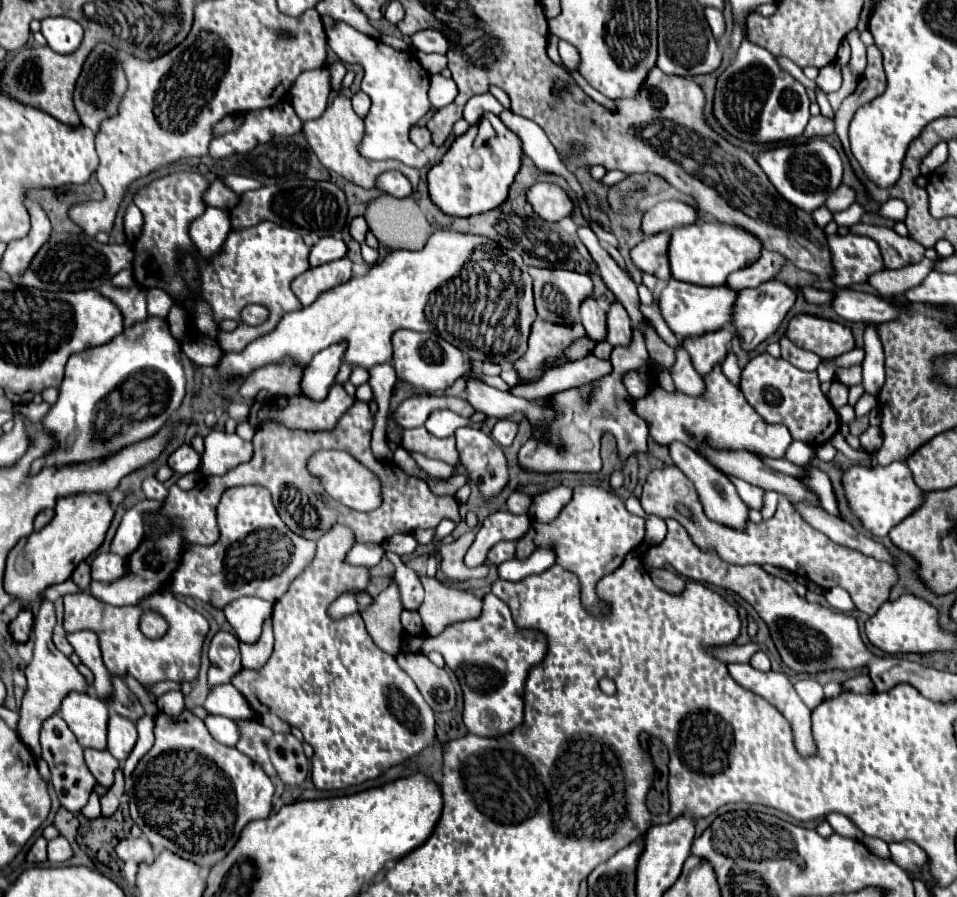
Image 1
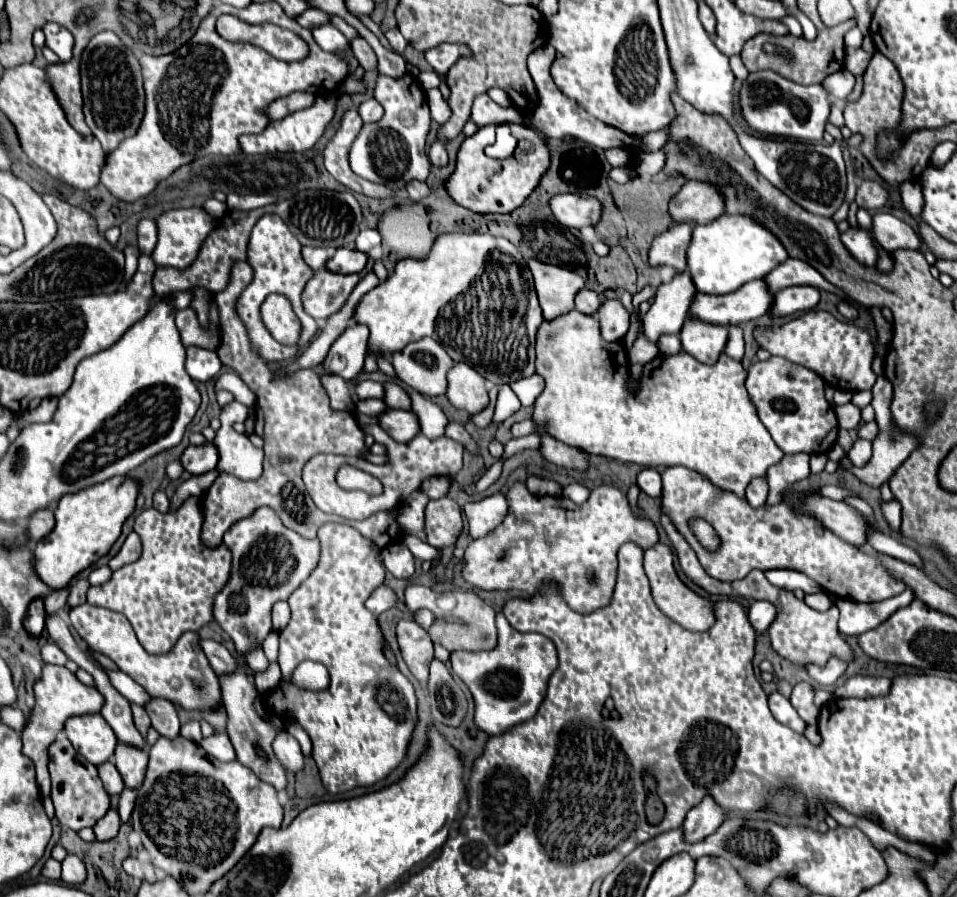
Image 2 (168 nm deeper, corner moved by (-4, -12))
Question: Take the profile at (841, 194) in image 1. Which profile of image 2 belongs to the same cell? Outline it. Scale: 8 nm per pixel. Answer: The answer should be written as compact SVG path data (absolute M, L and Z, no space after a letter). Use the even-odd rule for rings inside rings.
M861 182L857 186L857 196L855 196L855 204L859 208L865 208L869 212L875 212L879 208L883 208L887 202L887 190L883 186L879 186L877 182Z

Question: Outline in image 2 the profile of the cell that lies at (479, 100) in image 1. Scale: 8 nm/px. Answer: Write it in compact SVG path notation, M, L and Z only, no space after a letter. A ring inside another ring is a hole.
M481 94L475 98L473 102L473 114L471 120L481 128L487 124L525 124L523 116L517 110L511 108L503 108L499 104L495 104L487 94Z

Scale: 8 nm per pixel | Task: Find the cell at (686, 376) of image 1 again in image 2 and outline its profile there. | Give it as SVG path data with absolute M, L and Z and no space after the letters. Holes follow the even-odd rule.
M667 334L665 338L659 338L659 342L657 342L657 348L659 348L659 352L663 354L663 356L671 356L671 354L677 354L677 352L681 352L681 342L679 342L679 336L675 334Z

